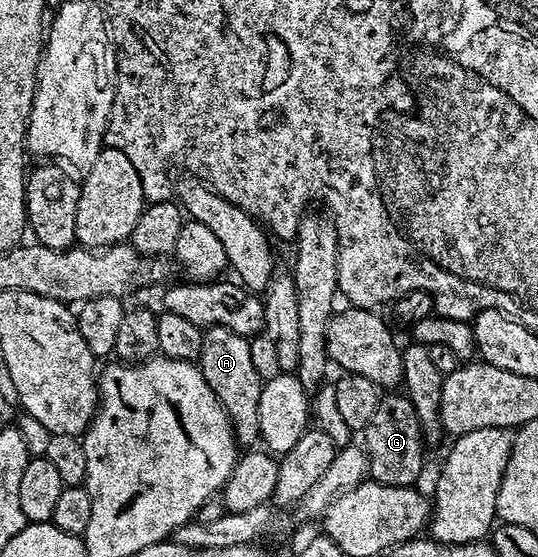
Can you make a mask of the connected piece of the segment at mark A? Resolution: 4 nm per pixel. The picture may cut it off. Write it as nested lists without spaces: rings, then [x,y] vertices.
[[[223,326],[204,329],[205,344],[201,348],[199,367],[203,378],[207,378],[207,386],[219,398],[233,425],[237,443],[242,449],[249,450],[261,439],[259,430],[259,394],[263,383],[261,376],[251,363],[250,337],[235,334],[235,330],[227,330]]]

